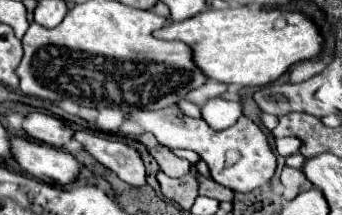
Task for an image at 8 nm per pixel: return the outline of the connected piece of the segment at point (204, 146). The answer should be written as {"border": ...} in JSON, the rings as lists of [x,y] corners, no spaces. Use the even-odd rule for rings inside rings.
{"border":[[[168,107],[162,111],[136,111],[128,115],[130,121],[136,121],[144,127],[144,131],[152,133],[162,145],[170,149],[192,149],[196,151],[210,169],[210,177],[232,189],[234,193],[248,193],[264,183],[268,183],[276,171],[276,155],[270,147],[268,135],[248,117],[240,117],[232,127],[224,131],[214,131],[202,117],[194,119],[184,115],[184,111],[176,107]]]}

